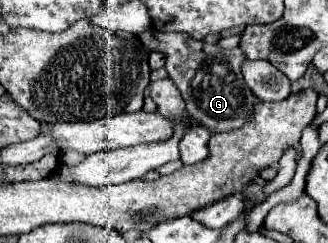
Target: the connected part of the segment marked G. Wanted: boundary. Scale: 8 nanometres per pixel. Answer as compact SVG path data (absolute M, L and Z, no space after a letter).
M147 31L141 35L141 41L147 49L167 53L165 69L171 81L181 91L187 103L187 113L215 133L243 127L257 105L255 93L247 87L241 75L241 63L245 61L245 53L239 47L221 49L219 45L195 41L189 35L175 35L175 33L165 33L161 37L157 35L159 33L155 31Z

